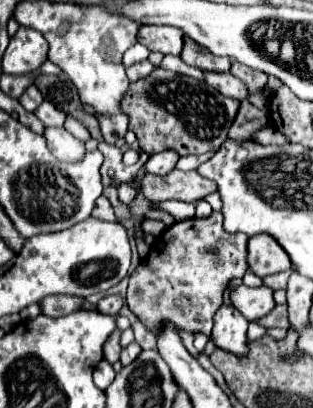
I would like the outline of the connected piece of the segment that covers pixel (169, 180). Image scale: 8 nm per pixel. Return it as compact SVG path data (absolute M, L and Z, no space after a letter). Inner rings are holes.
M174 169L172 173L160 177L160 175L144 175L140 179L142 193L148 201L160 203L166 199L176 199L176 201L188 201L196 203L204 199L208 193L216 191L214 181L200 177L196 171L178 171Z

